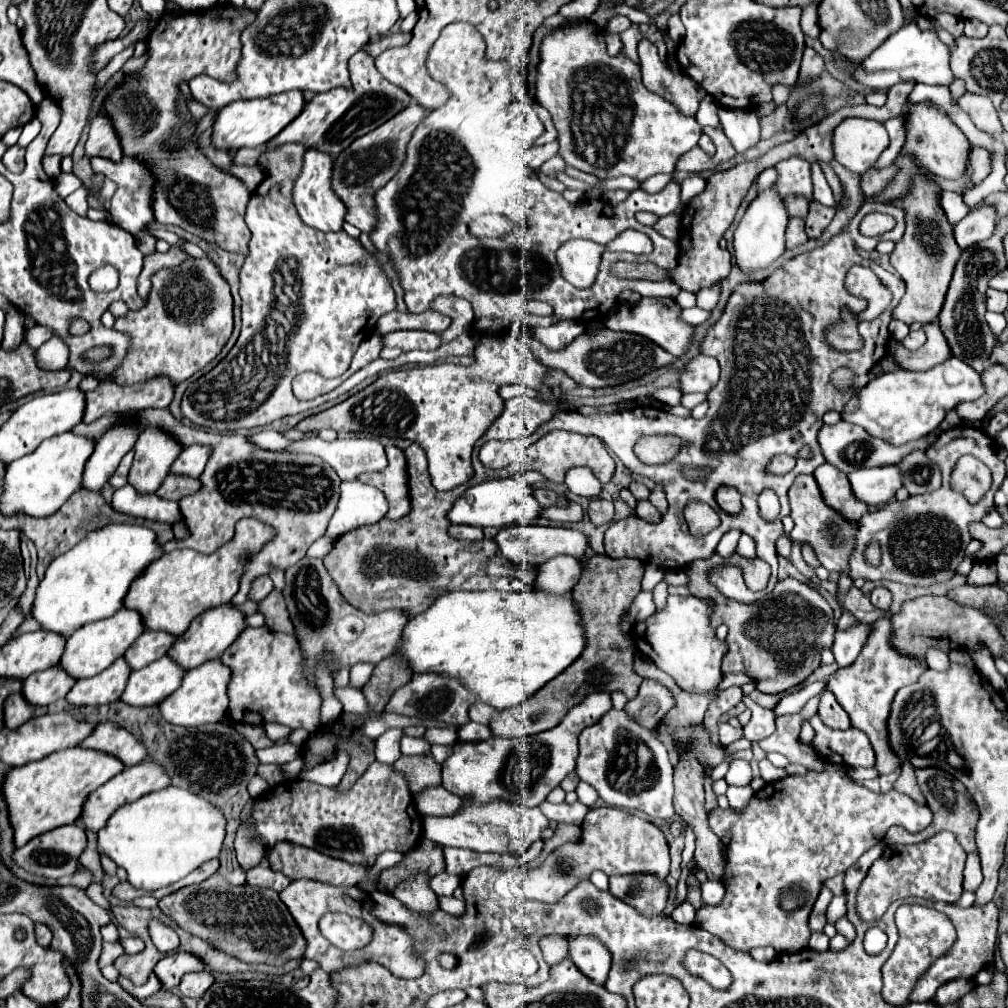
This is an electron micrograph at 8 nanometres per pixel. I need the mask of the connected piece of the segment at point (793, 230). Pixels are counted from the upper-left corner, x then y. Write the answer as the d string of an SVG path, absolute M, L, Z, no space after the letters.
M790 218L786 226L786 248L796 248L806 242L806 232L804 232L804 220Z

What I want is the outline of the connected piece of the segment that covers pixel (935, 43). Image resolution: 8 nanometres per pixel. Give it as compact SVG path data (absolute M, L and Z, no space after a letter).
M908 22L898 32L894 32L882 46L878 46L870 56L866 56L858 64L852 64L848 70L858 84L872 86L874 90L888 90L890 86L904 80L914 80L934 86L950 86L954 82L954 76L948 60L950 60L950 50L946 44L938 40L934 32L924 32L914 22Z

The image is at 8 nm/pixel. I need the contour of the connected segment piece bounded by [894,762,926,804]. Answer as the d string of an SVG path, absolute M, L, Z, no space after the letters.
M904 762L902 764L902 774L898 776L898 780L894 782L894 790L910 796L912 800L916 800L918 804L924 804L924 796L922 792L918 790L918 784L916 784L916 776L914 776L914 768L910 766L910 762Z

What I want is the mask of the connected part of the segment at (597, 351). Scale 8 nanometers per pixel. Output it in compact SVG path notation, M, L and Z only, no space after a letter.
M606 326L594 330L594 332L584 332L582 336L578 336L568 348L564 348L562 352L550 352L546 350L542 344L538 344L536 338L524 334L522 342L536 352L538 360L544 366L552 366L552 368L560 368L564 370L578 386L586 386L586 388L612 388L612 386L620 386L624 382L630 382L634 378L640 378L642 374L648 374L652 370L670 366L676 362L676 358L672 354L668 354L666 350L662 350L658 344L646 340L644 336L638 334L630 334L630 332L614 332Z

